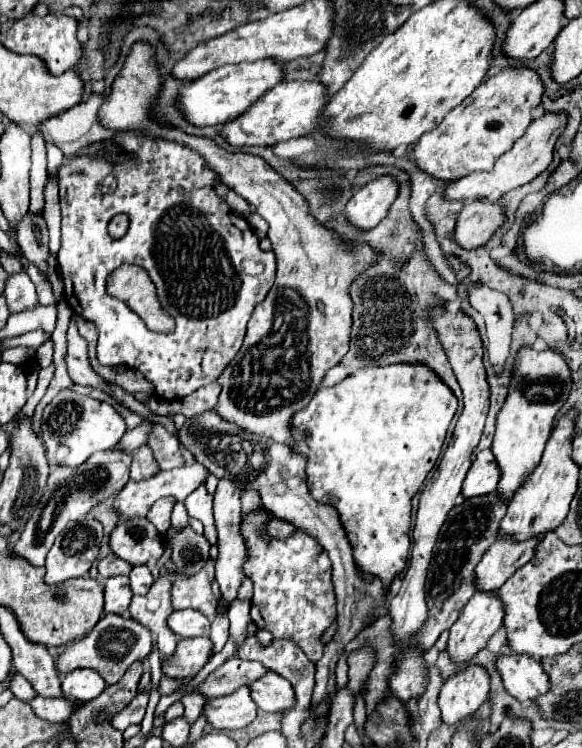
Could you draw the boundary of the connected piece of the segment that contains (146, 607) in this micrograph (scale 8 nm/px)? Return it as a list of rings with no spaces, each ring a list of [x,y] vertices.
[[[170,568],[168,574],[158,576],[154,580],[154,584],[146,596],[134,596],[130,602],[130,608],[128,608],[130,616],[134,620],[138,620],[142,626],[146,626],[152,632],[152,636],[156,638],[162,662],[172,658],[172,654],[176,652],[176,642],[178,642],[178,636],[172,634],[172,630],[168,628],[168,622],[166,622],[168,616],[174,612],[170,606],[172,576],[174,576],[174,570]]]

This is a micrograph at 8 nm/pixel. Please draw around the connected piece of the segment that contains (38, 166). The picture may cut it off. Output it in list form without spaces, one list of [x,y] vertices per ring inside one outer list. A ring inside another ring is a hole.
[[[40,132],[32,134],[32,170],[30,170],[30,208],[40,212],[44,206],[44,184],[46,184],[46,148]]]

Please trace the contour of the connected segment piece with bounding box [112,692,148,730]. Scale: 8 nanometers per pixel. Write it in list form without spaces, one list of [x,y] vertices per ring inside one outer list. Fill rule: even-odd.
[[[148,692],[138,694],[132,700],[132,704],[128,704],[120,714],[112,718],[112,726],[116,726],[118,730],[126,730],[130,724],[140,724],[146,712],[146,704],[148,704]]]

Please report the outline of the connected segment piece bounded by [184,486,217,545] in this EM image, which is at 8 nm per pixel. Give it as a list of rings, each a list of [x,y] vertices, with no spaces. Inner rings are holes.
[[[198,486],[186,500],[184,506],[188,510],[188,516],[198,518],[204,524],[204,534],[208,536],[210,544],[217,542],[216,520],[212,518],[212,494],[208,494],[206,486]]]

